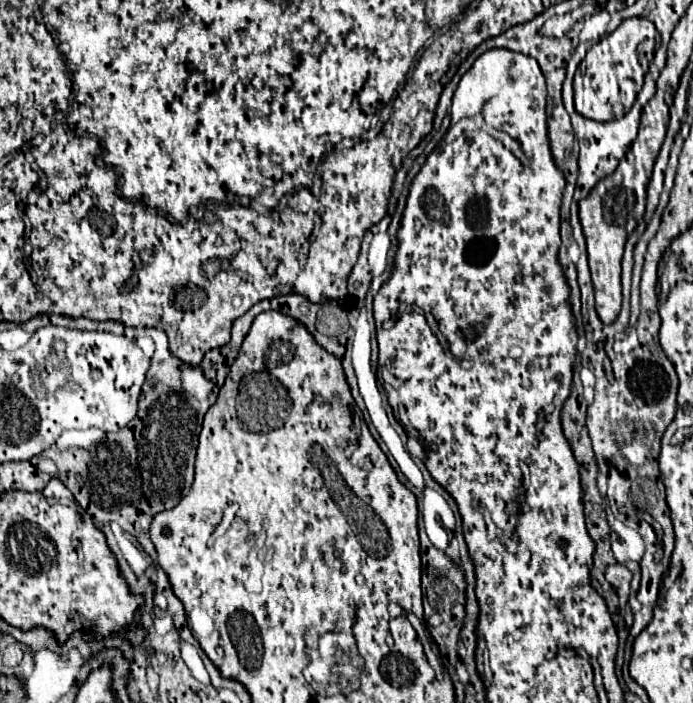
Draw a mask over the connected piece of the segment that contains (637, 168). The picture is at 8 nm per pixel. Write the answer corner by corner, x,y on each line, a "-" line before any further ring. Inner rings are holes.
654,96
643,108
637,141
633,142
626,158
620,161
617,171
601,179
601,183
597,183
597,187
593,187
593,191
579,203
579,219
587,239
588,265
593,277
594,295
597,301
595,309
603,323
613,323
621,311
623,247
645,213
647,183
651,179
653,163
657,159
661,143
664,142
668,122
669,106
665,101
-
623,189
625,189
625,197
623,197

